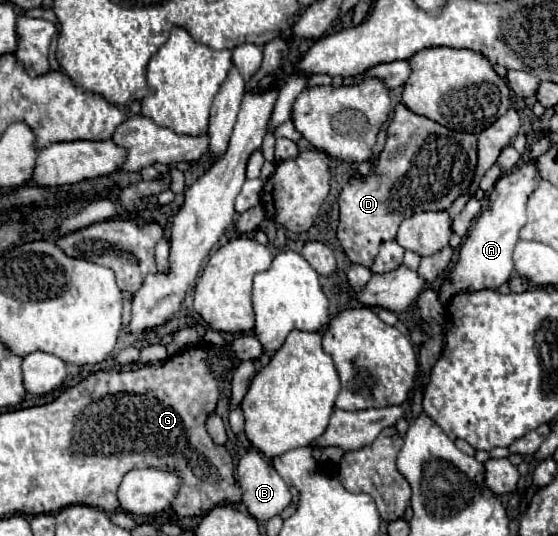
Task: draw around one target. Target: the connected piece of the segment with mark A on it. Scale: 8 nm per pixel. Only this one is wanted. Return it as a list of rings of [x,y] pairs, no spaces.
[[[527,162],[521,168],[515,168],[497,180],[493,192],[483,200],[481,216],[469,230],[467,240],[459,246],[459,262],[441,284],[441,304],[445,304],[453,294],[457,294],[457,290],[495,290],[509,280],[513,272],[513,248],[519,242],[519,230],[527,222],[527,198],[537,188],[537,180],[539,170],[535,162]]]

